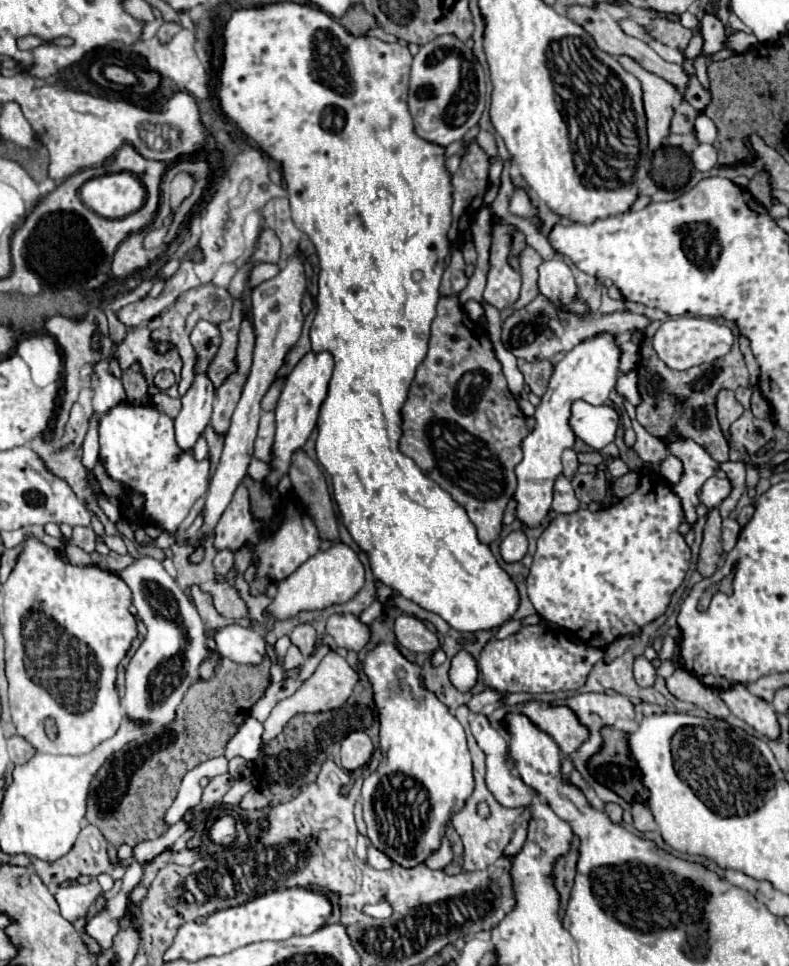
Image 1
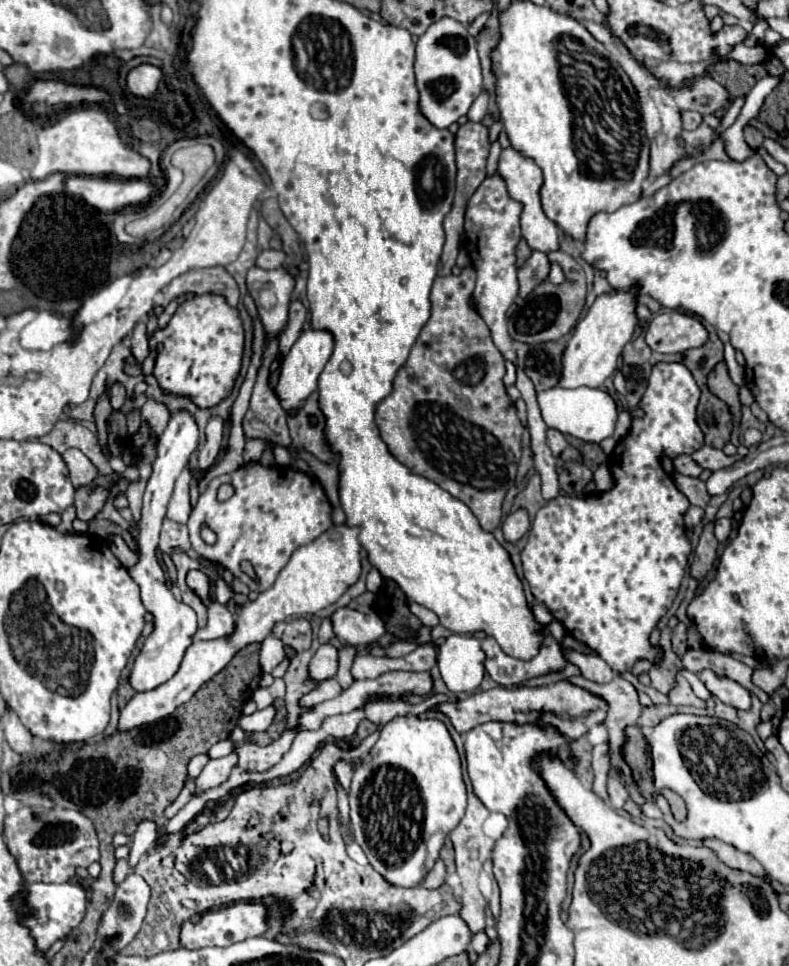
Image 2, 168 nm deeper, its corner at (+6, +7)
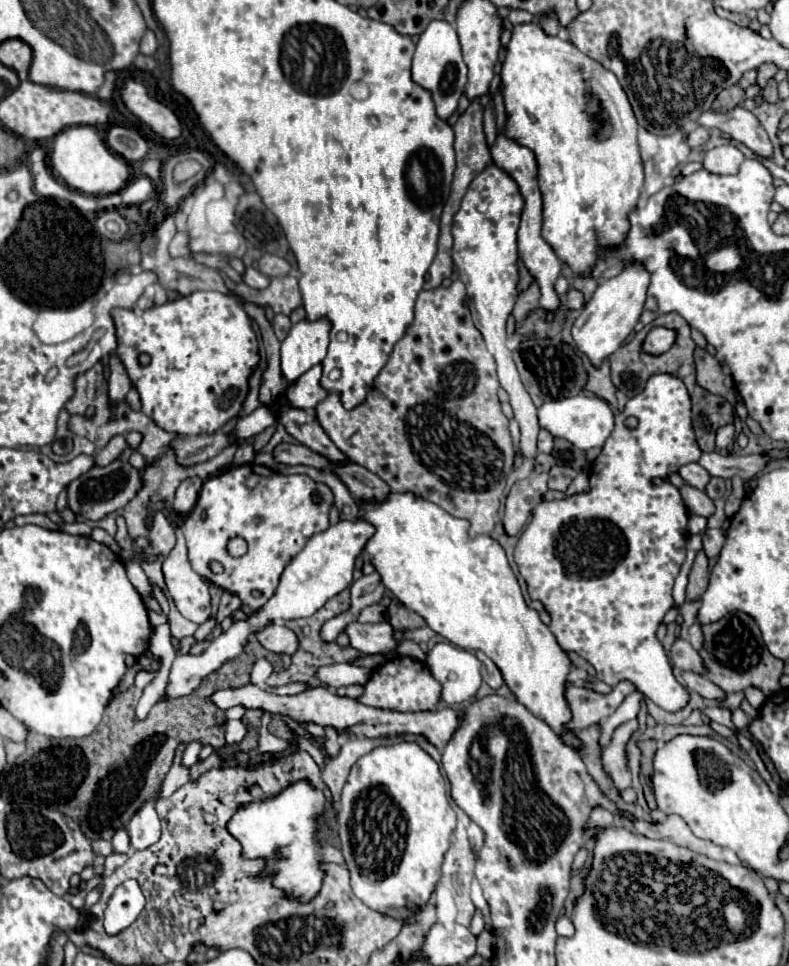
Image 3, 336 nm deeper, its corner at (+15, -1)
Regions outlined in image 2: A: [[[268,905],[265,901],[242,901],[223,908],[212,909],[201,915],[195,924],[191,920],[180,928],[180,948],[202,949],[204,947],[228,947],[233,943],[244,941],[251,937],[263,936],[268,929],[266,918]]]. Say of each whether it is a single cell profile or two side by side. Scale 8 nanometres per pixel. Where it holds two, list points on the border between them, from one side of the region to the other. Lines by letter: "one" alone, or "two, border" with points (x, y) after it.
A: one

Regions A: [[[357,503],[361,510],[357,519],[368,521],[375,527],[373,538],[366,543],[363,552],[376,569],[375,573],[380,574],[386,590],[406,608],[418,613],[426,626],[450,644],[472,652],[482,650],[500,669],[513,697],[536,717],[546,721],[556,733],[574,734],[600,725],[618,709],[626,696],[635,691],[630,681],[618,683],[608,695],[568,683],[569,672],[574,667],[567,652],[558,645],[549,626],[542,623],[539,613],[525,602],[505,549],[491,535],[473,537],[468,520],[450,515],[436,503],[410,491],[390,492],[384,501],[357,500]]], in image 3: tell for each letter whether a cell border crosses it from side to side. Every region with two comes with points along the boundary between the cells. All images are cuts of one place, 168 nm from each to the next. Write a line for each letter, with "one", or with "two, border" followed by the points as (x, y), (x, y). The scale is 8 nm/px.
A: two, border (568, 683), (564, 688), (564, 698), (570, 709), (570, 717), (564, 723), (567, 732)

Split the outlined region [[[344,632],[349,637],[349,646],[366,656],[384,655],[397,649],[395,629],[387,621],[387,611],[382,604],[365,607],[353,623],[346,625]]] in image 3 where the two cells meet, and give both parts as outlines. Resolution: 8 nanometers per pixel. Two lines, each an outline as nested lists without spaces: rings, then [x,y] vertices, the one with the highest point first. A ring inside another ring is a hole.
[[[382,604],[369,605],[355,618],[361,623],[379,623],[387,620],[387,611]]]
[[[354,618],[353,623],[346,625],[344,632],[349,637],[349,646],[366,656],[384,655],[397,649],[395,629],[387,620],[379,623],[361,623]]]

